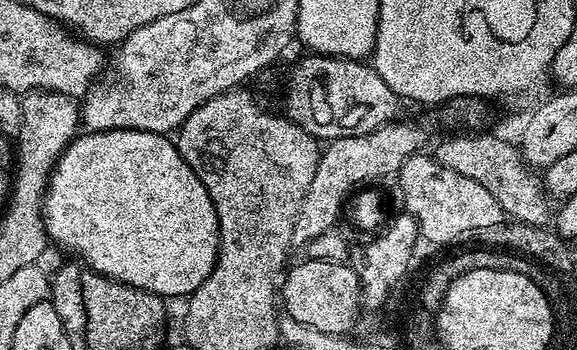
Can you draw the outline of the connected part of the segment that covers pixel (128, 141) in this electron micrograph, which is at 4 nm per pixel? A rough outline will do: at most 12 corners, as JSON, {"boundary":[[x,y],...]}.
{"boundary":[[85,131],[45,192],[53,245],[191,296],[220,249],[167,135]]}

